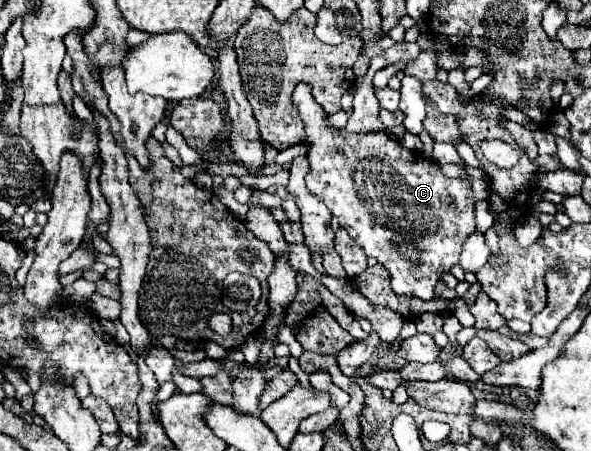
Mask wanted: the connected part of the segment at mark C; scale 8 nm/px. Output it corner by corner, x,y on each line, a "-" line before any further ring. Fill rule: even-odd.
299,83
293,91
293,105
297,107
301,121
305,123
305,141
309,143
309,163
311,171
305,177
307,187
313,195
317,195
329,211
339,219
341,227
349,231
349,235
365,249
367,255
375,257
389,273
391,287
399,295
419,297
423,301
431,301
435,297
435,283
439,279
439,271
449,271
459,263
459,255
463,251
463,243
467,235
475,231
473,217
473,189
465,179
449,179
441,173
441,167
427,159
423,153
411,153
399,141
391,139
385,131
373,133
347,133
343,129
335,129
327,123
323,107
313,99
311,87
307,83
-
399,245
415,245
421,249
417,261
407,261
399,255

